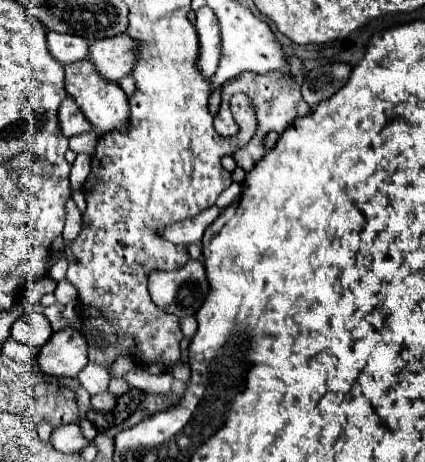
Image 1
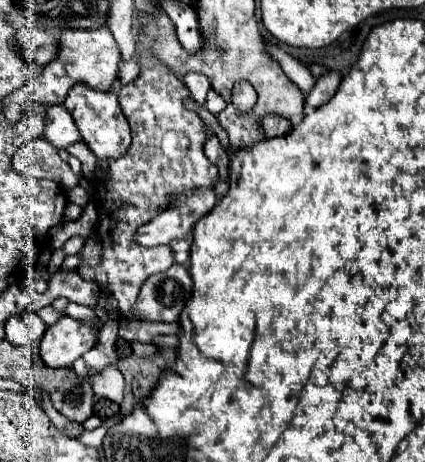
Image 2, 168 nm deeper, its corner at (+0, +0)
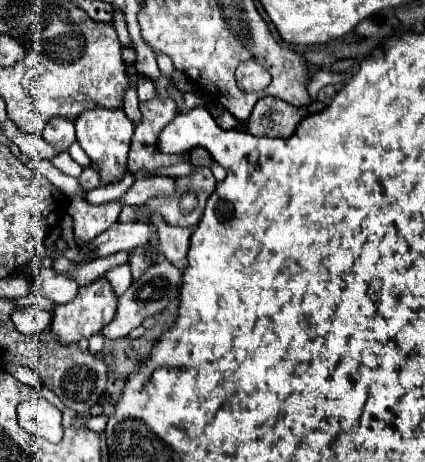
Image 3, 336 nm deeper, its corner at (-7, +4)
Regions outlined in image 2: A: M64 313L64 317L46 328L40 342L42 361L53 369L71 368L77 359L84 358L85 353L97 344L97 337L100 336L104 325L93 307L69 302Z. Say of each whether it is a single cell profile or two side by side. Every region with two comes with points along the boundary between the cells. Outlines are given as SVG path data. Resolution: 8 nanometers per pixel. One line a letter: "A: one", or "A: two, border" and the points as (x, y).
A: two, border (65, 315), (85, 323), (97, 336)

